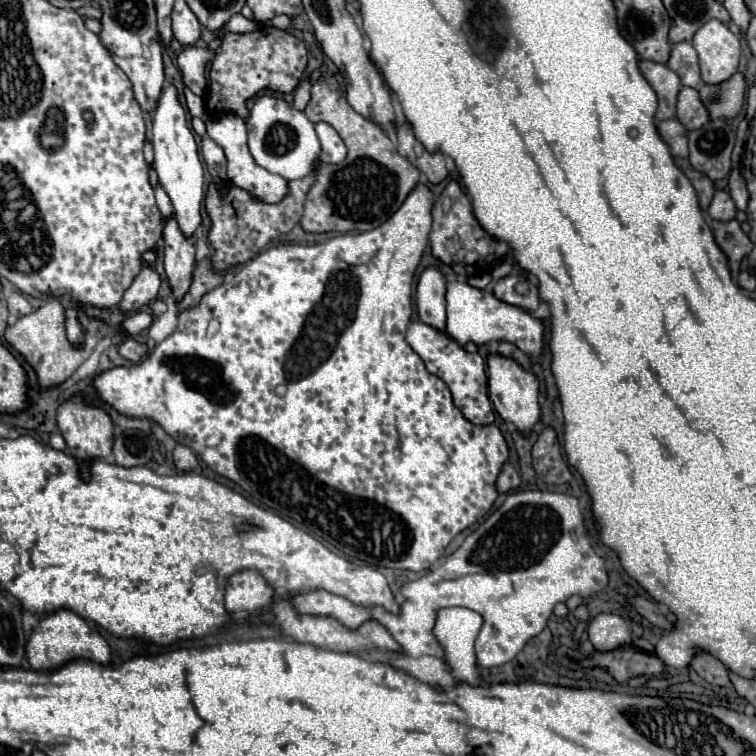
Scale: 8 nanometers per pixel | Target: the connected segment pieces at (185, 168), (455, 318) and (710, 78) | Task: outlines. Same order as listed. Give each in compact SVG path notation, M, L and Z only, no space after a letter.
M165 85L159 95L157 107L153 111L153 149L155 149L155 171L159 175L159 183L167 191L173 201L175 219L185 235L193 235L195 227L201 225L201 201L205 197L205 181L203 181L203 165L199 161L199 149L193 137L193 131L187 125L185 109L179 103L179 95L175 85Z
M453 281L447 285L447 325L445 331L457 343L489 343L489 341L509 341L515 343L527 355L541 355L543 351L543 321L535 319L529 311L513 307L505 301L499 301L493 293L471 287L467 283Z
M711 19L693 35L691 43L699 55L701 79L705 75L705 83L727 81L739 69L741 41L725 23Z

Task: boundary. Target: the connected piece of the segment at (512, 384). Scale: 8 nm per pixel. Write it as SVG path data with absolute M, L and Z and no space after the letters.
M489 353L487 355L487 375L489 375L489 399L497 413L505 419L515 423L521 431L531 431L531 427L539 421L539 379L525 371L517 361Z

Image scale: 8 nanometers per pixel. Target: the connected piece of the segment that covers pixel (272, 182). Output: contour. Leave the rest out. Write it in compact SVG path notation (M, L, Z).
M229 113L229 115L221 115L217 121L209 121L207 123L207 135L219 147L223 147L225 157L227 157L227 177L233 185L251 191L253 197L257 197L265 203L277 203L287 195L287 181L281 175L273 175L269 171L265 171L251 157L251 153L247 149L247 127L245 127L245 121L239 115Z

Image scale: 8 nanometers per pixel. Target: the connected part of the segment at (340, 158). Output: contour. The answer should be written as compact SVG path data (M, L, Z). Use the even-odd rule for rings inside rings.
M315 123L315 133L321 141L321 161L323 163L342 163L347 155L345 143L339 133L329 123Z

